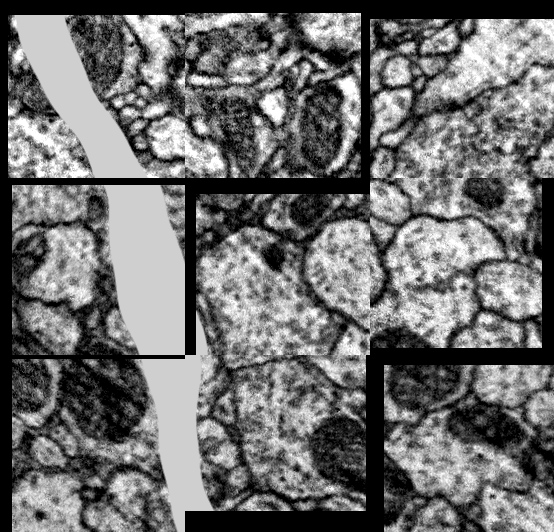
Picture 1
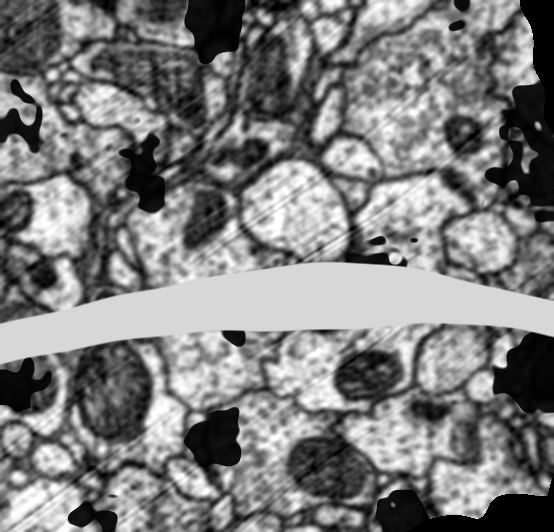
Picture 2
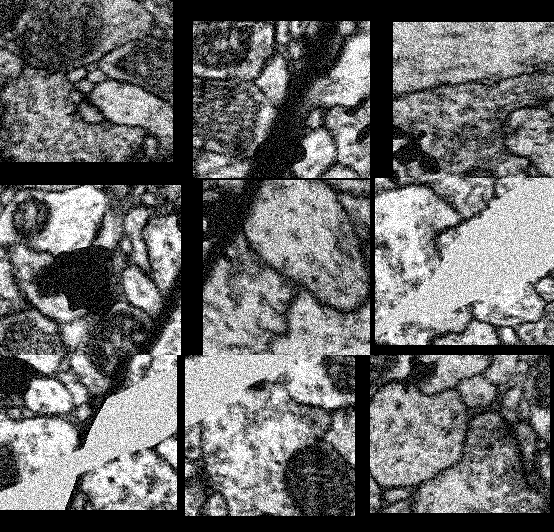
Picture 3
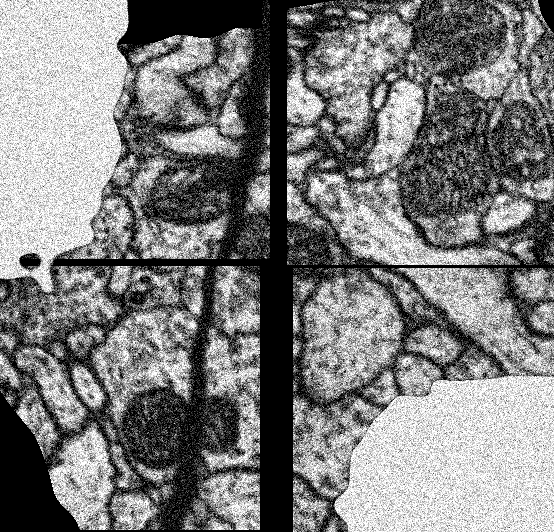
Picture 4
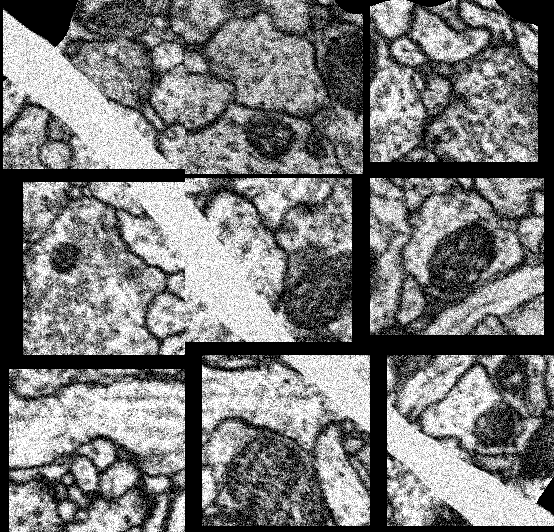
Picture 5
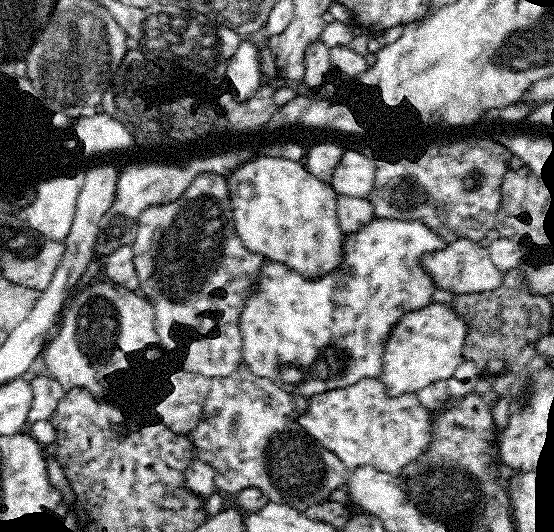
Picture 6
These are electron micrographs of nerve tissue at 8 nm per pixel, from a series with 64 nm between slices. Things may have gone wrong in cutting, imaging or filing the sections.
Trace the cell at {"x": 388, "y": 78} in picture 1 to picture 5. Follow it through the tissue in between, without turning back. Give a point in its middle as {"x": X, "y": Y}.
{"x": 86, "y": 475}

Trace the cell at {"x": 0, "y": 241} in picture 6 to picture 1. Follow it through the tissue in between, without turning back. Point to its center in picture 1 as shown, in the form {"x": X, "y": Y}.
{"x": 56, "y": 327}

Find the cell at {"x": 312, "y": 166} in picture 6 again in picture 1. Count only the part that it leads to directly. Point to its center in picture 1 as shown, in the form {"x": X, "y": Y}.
{"x": 383, "y": 163}

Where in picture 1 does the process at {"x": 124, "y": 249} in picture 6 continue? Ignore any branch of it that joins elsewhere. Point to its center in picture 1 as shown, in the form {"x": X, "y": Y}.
{"x": 116, "y": 326}

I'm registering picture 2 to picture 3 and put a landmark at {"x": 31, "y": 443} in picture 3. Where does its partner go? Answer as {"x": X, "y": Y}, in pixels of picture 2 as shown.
{"x": 32, "y": 505}

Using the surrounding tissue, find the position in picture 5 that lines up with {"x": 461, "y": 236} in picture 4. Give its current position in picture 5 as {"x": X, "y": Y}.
{"x": 219, "y": 436}

